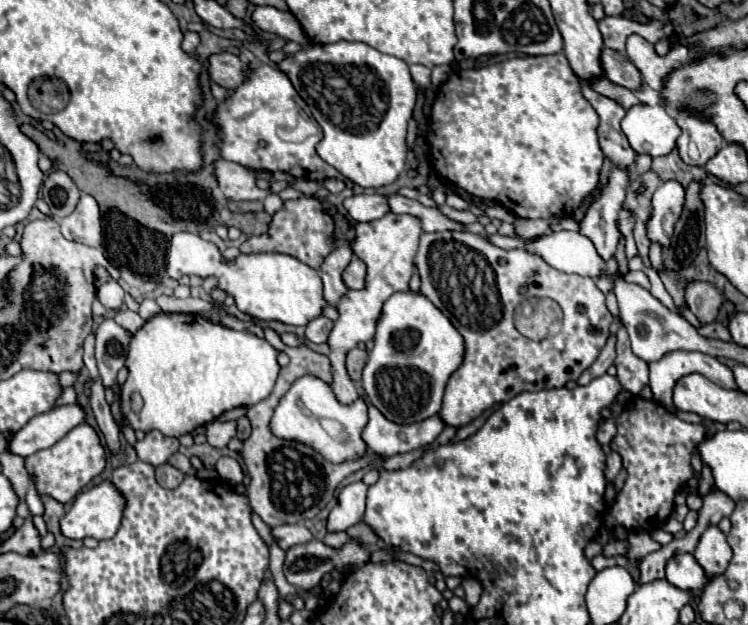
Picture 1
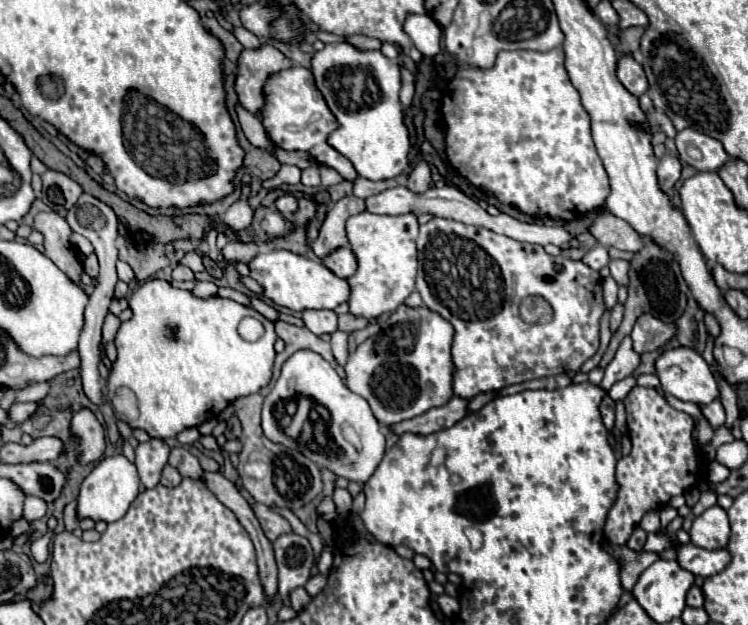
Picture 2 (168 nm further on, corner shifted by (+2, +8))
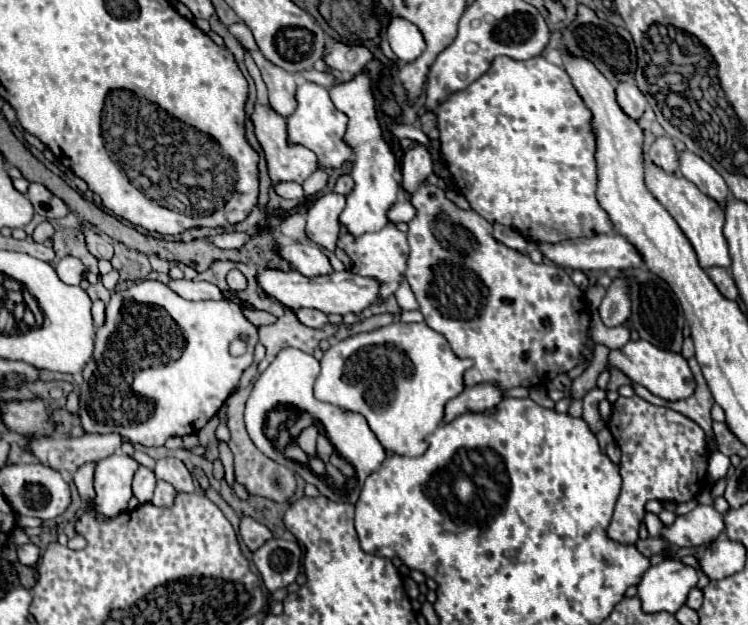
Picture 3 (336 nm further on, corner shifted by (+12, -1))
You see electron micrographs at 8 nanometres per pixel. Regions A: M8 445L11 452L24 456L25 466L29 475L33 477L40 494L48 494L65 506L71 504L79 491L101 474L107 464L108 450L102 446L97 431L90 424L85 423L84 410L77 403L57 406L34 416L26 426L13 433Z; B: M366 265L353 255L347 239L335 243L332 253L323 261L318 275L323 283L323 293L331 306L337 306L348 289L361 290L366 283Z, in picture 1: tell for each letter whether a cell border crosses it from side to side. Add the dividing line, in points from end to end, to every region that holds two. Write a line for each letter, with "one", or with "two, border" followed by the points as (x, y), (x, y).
A: two, border (84, 423), (79, 423), (72, 427), (49, 447), (39, 449), (25, 458)
B: two, border (352, 254), (341, 273), (341, 279), (348, 288)

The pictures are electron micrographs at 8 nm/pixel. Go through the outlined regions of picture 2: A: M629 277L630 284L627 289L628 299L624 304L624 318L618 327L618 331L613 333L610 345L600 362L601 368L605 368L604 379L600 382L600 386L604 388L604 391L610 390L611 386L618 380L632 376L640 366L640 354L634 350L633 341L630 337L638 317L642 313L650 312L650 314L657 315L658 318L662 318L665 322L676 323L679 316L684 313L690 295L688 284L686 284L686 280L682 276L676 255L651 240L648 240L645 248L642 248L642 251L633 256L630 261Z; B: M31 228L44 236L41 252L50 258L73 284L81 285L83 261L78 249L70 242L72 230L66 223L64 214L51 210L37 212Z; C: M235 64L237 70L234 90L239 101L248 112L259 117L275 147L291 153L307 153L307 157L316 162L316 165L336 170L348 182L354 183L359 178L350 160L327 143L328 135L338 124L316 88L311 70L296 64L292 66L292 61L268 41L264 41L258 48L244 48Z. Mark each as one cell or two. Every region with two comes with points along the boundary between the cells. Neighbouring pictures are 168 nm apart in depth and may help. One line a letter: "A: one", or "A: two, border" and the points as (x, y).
A: two, border (629, 335), (627, 334), (619, 342), (615, 349), (615, 354), (605, 367)
B: one
C: two, border (291, 66), (271, 73), (263, 82), (261, 87), (263, 103), (259, 108), (259, 116)

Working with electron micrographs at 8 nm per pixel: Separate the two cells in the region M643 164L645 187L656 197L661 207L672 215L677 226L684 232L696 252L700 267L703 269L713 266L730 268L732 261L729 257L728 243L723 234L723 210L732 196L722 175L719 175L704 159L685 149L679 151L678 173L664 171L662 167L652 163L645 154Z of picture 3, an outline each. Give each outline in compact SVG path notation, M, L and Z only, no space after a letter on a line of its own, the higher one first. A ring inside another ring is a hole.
M682 149L679 151L678 173L692 181L704 195L720 206L721 210L725 210L729 198L732 197L730 188L712 165L706 163L698 155Z
M645 154L643 164L645 187L656 197L661 207L672 215L677 226L684 232L696 252L700 267L703 269L713 266L730 268L732 261L729 257L728 243L723 234L724 214L721 207L704 195L692 181L679 173L664 171L662 167L652 163Z

